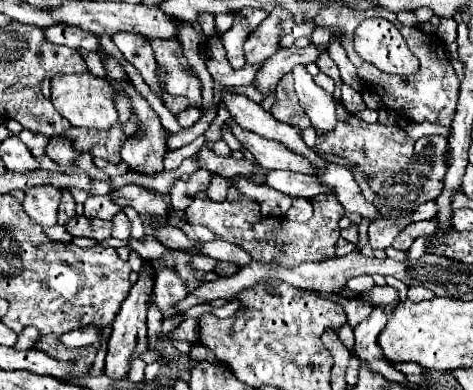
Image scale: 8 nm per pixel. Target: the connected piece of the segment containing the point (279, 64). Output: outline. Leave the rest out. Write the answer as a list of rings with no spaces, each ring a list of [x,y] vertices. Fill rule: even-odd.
[[[309,44],[307,48],[281,48],[275,56],[267,58],[263,62],[263,66],[259,68],[259,72],[255,74],[255,80],[253,80],[253,86],[263,94],[263,96],[269,96],[275,92],[275,86],[279,84],[281,76],[291,72],[291,68],[295,64],[309,64],[309,62],[315,62],[317,60],[317,54],[325,50],[323,46],[313,46]]]

